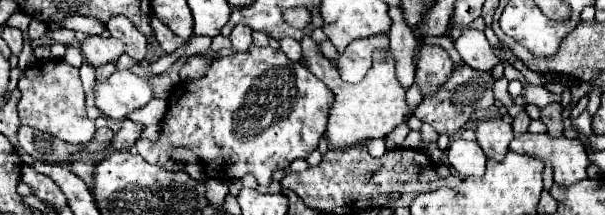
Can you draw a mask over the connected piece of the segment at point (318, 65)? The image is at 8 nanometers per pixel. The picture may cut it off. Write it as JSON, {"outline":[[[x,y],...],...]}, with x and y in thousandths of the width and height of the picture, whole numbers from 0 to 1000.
{"outline":[[[506,172],[496,191],[499,209],[499,247],[506,265],[506,302],[509,321],[532,377],[539,386],[539,405],[549,414],[552,433],[552,488],[545,507],[545,544],[542,544],[542,591],[539,591],[539,647],[552,674],[552,684],[582,684],[592,665],[605,665],[608,647],[628,647],[638,637],[645,609],[655,600],[655,581],[671,563],[674,535],[674,479],[671,479],[671,414],[658,386],[655,367],[655,274],[648,256],[648,237],[618,237],[618,293],[608,330],[608,349],[582,395],[565,377],[562,330],[552,293],[545,293],[526,228],[522,200]]]}

